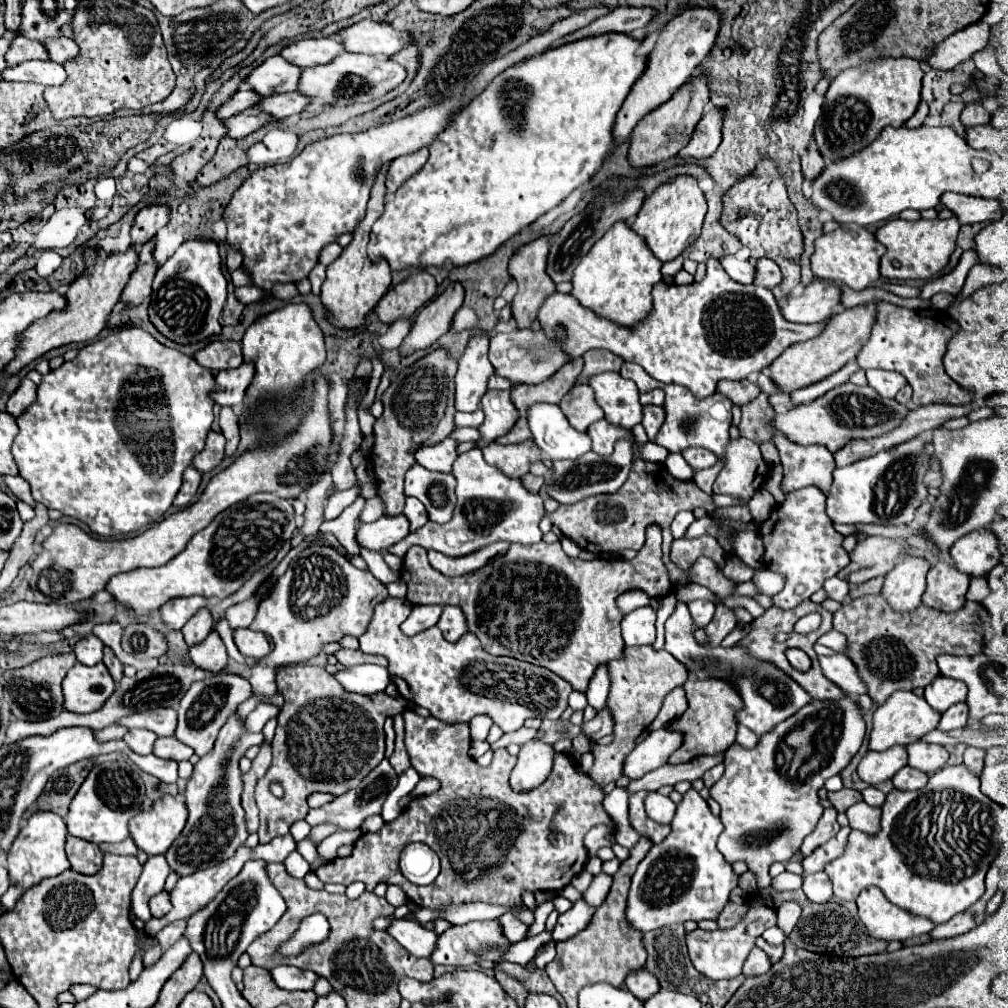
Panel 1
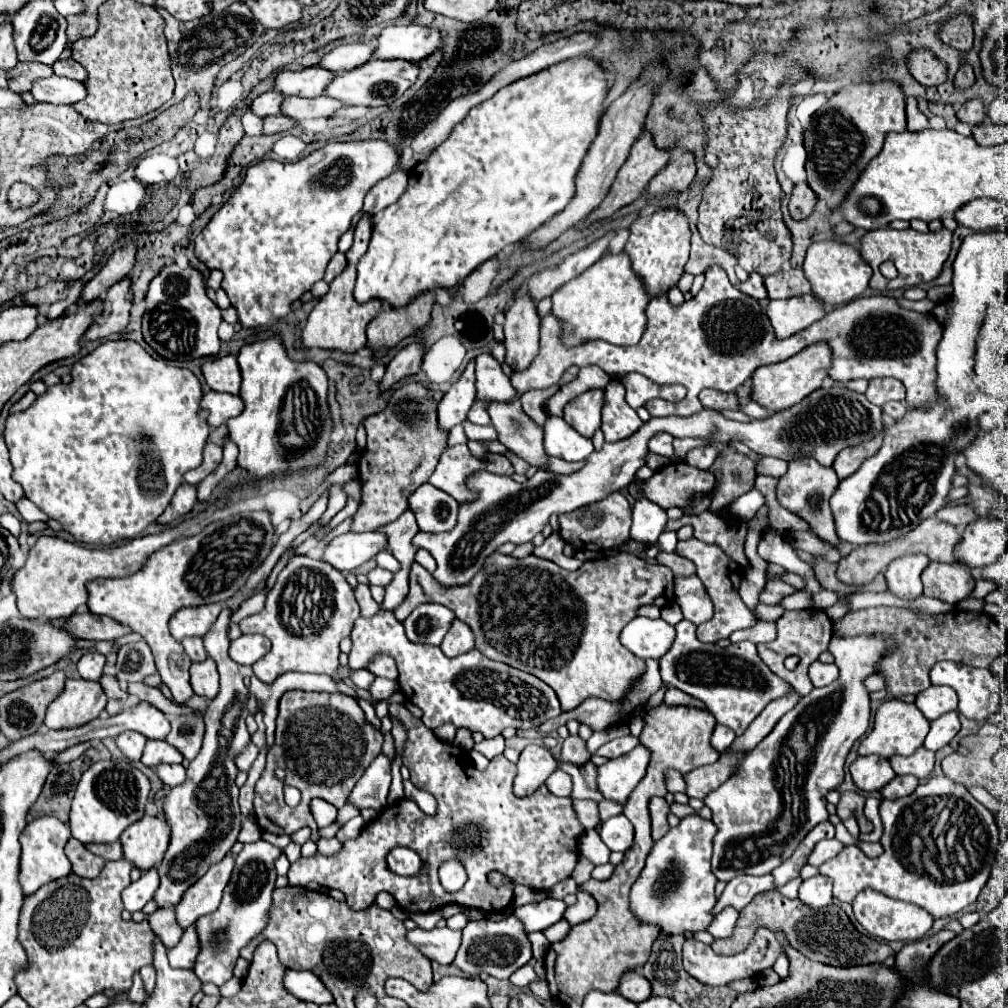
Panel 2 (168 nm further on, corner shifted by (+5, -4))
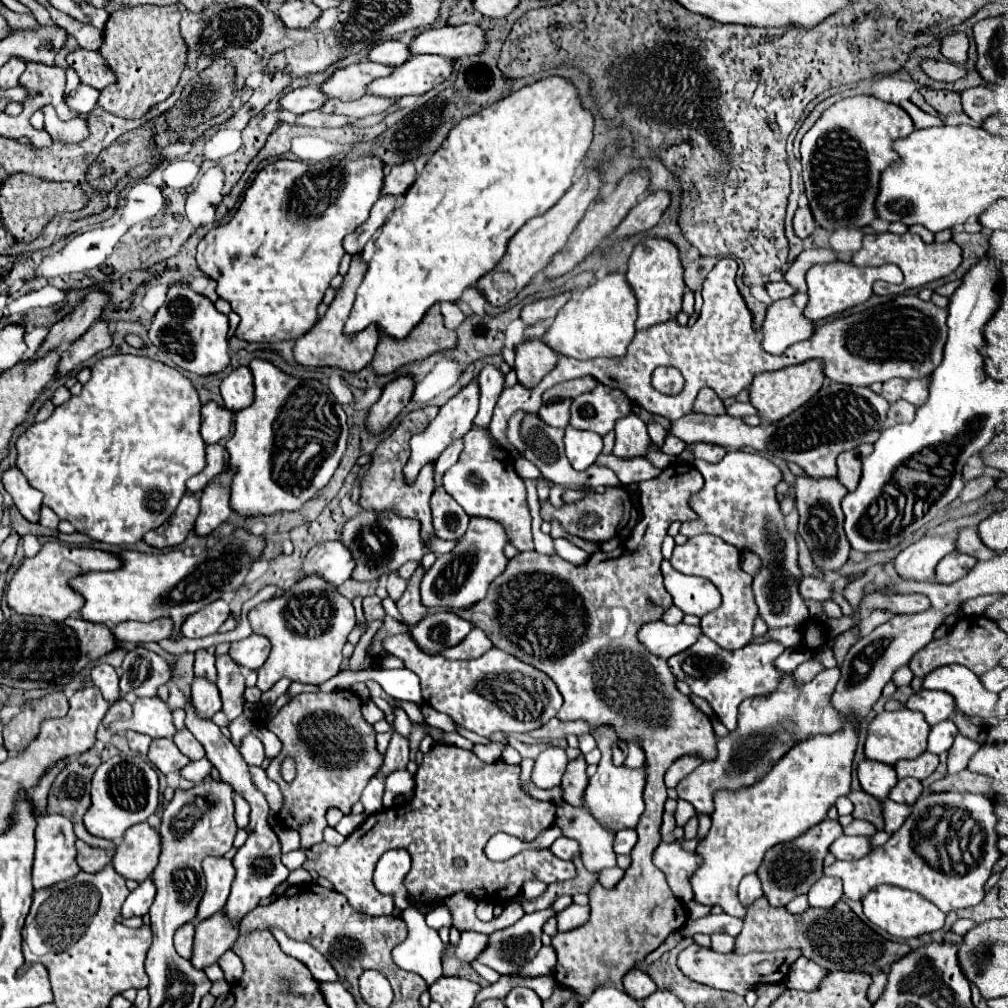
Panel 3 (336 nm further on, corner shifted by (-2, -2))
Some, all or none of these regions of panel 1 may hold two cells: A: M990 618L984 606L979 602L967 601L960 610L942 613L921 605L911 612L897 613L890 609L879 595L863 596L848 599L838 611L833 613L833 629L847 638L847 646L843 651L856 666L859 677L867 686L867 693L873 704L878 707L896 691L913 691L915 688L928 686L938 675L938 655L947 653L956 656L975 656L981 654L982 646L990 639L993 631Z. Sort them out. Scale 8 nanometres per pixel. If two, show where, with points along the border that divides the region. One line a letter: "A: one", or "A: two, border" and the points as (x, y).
A: one

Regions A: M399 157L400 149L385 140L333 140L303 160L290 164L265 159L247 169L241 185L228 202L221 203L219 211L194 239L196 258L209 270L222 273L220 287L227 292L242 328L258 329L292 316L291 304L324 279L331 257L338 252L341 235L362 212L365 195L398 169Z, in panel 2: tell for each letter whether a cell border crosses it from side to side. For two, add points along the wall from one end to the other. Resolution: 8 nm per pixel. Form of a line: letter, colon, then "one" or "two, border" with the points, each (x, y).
A: one

